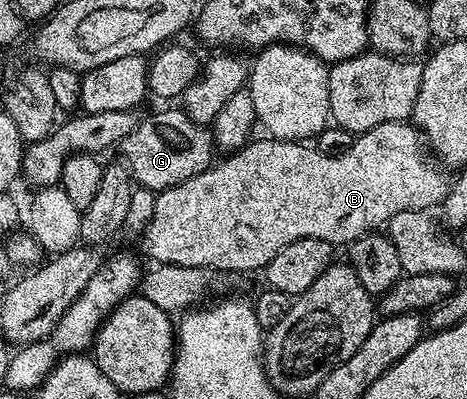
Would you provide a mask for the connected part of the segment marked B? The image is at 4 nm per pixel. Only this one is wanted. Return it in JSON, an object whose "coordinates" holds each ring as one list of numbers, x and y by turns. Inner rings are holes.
{"coordinates":[[387,120,381,126,377,126,368,132,358,133,356,142,352,148,347,148,344,152,339,152,336,156,326,156,323,152,318,152,315,148,307,148,306,143,296,142,294,140,277,140,274,138,263,138,267,140,252,139,238,152,230,153,223,161,212,163,211,167,205,169,201,174,189,178,172,188,164,188,162,192,155,197,153,206,153,218,149,218,147,227,141,233,143,239,143,248,152,256,156,265,172,264,173,266,208,268,216,274,222,272,255,272,266,269,268,262,277,258,277,253,289,242,297,242,301,238,321,238,333,246,350,245,352,240,358,236,366,236,367,233,382,229,388,220,393,218,393,214,401,214,405,210,431,210,431,207,442,205,447,196,449,187,449,176,446,171,438,172,435,169,436,161,429,155,425,147,424,137,421,135,414,123,404,122,402,120]]}

